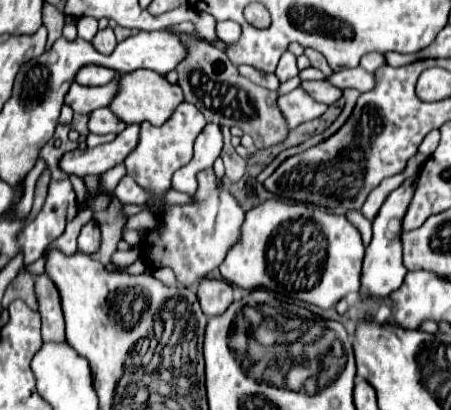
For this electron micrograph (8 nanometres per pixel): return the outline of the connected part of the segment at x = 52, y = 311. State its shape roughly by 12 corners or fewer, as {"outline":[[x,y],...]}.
{"outline":[[36,278],[44,342],[66,342],[60,292]]}

